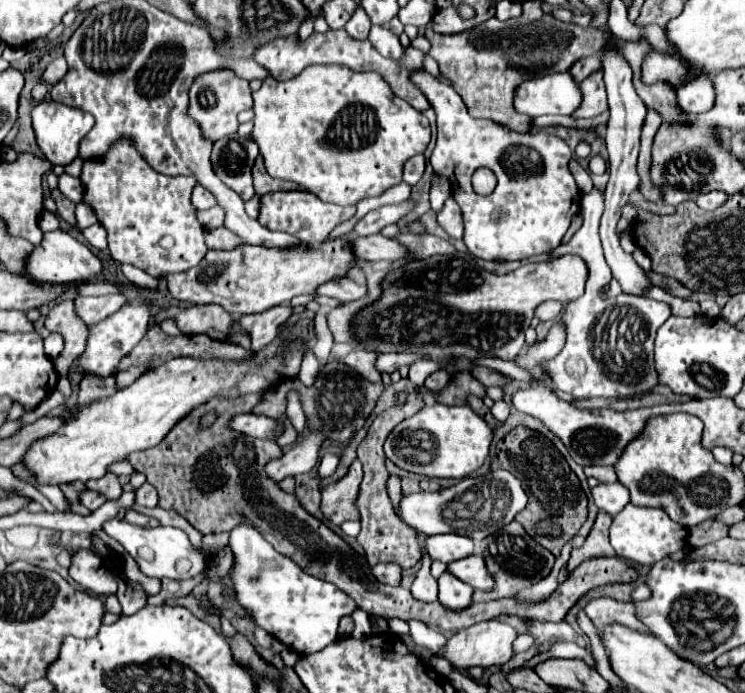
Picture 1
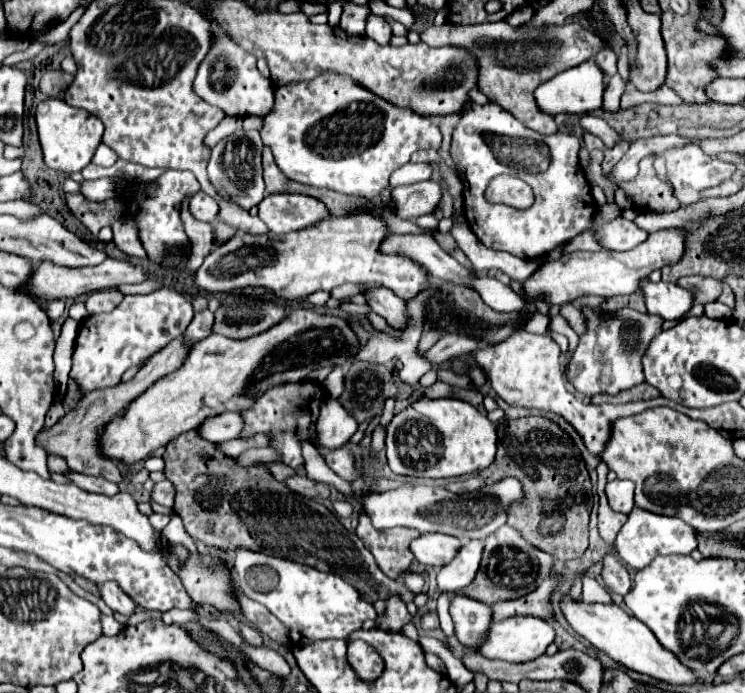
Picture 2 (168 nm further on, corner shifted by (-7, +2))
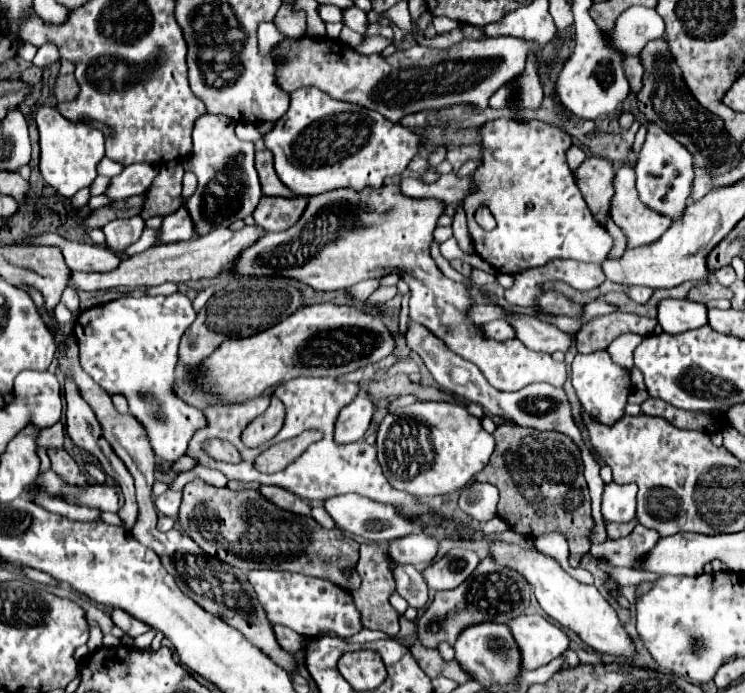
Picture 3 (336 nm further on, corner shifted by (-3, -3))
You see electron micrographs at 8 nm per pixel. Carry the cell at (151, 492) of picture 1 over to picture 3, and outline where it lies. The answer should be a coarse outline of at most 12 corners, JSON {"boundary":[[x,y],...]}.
{"boundary":[[166,491],[156,497],[158,513],[176,517],[182,493]]}

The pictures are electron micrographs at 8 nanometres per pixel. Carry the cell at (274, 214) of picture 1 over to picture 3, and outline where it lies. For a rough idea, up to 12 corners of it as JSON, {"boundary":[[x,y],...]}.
{"boundary":[[262,197],[252,217],[264,231],[286,231],[306,199]]}

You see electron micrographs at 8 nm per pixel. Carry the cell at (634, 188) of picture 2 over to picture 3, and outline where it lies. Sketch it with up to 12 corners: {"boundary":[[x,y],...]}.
{"boundary":[[636,173],[614,175],[610,217],[628,247],[656,241],[672,223],[638,199]]}

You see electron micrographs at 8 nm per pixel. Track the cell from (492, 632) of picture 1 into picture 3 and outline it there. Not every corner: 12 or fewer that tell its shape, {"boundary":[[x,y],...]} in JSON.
{"boundary":[[540,615],[508,629],[520,667],[538,669],[568,649],[568,637]]}

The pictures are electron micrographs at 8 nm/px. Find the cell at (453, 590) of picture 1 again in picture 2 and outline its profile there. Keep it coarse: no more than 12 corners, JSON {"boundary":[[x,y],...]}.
{"boundary":[[454,596],[456,638],[478,650],[492,626],[492,608]]}

